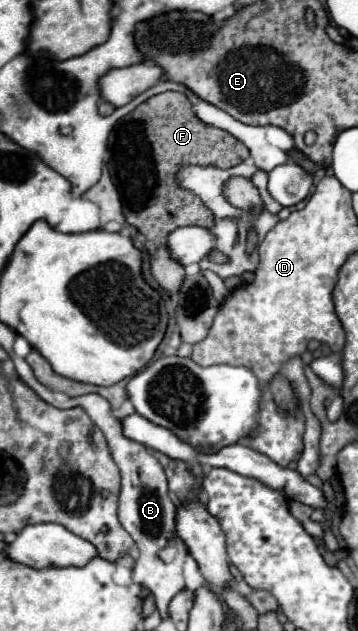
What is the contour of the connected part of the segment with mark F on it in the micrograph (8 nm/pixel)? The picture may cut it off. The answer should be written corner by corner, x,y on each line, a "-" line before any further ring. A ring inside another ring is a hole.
165,91
153,95
141,103
133,113
125,115
113,129
109,137
111,161
109,173
119,189
125,217
143,235
147,235
147,249
151,251
151,271
167,293
175,293
183,279
185,267
177,263
167,249
167,235
181,225
205,225
215,223
215,215
207,209
197,195
185,191
177,185
177,171
181,165
213,165
213,167
233,167
249,157
249,151
227,131
209,127
193,115
193,107
183,93

